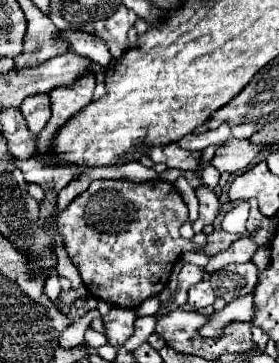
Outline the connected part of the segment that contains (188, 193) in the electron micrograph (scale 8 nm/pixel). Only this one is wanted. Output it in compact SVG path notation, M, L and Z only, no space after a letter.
M180 176L175 183L176 189L184 199L189 210L188 221L193 224L198 218L199 201L196 197L194 189L189 185L184 176Z

